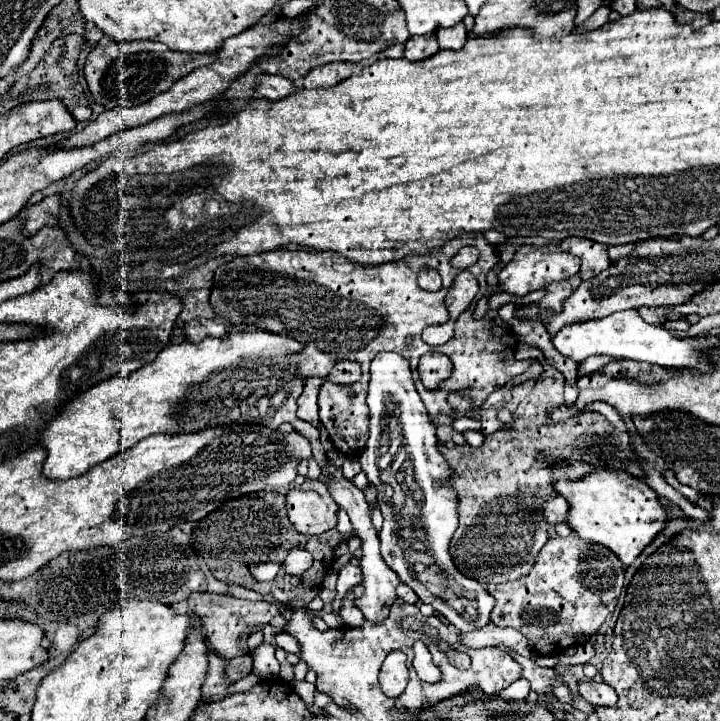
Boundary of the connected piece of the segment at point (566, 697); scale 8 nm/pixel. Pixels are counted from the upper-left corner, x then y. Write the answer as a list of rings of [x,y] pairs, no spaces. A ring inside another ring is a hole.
[[[564,682],[554,685],[553,693],[560,702],[566,702],[566,704],[574,704],[574,694],[570,692],[570,688],[564,684]]]

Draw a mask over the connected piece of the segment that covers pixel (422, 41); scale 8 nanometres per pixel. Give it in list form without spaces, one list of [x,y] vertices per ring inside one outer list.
[[[412,36],[410,40],[406,40],[404,48],[406,48],[404,58],[412,60],[412,62],[430,58],[432,54],[436,54],[440,50],[438,42],[436,42],[436,36]]]

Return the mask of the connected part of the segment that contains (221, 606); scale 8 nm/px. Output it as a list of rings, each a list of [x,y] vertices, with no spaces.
[[[192,592],[188,596],[188,608],[190,612],[198,614],[204,624],[204,634],[208,638],[208,644],[222,656],[226,658],[236,658],[248,652],[248,646],[238,646],[240,638],[246,638],[248,634],[254,632],[254,628],[260,628],[268,624],[276,614],[282,612],[280,602],[250,602],[250,600],[240,600],[228,594],[214,594],[214,592]]]

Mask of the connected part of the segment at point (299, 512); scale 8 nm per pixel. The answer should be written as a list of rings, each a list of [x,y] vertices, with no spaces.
[[[320,480],[304,482],[304,490],[288,490],[286,510],[290,522],[302,534],[322,534],[336,526],[338,504]]]

